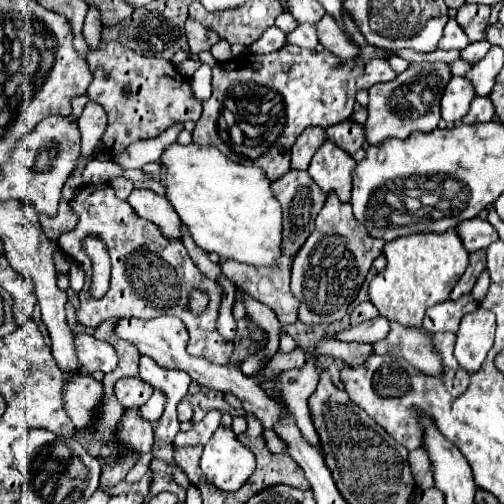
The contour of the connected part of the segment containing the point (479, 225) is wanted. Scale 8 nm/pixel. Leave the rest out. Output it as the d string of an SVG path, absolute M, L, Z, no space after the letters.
M472 218L464 224L460 224L458 232L460 232L460 238L468 252L488 248L490 244L494 244L498 240L496 228L488 220L482 220L482 218Z

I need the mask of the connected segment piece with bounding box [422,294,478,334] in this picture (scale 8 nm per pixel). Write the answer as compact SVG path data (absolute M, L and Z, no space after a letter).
M470 294L464 296L464 298L460 298L460 300L440 302L434 308L426 310L422 326L428 332L432 332L432 334L436 334L436 332L454 332L456 334L462 316L468 314L468 304L470 304L470 312L474 312L478 308Z

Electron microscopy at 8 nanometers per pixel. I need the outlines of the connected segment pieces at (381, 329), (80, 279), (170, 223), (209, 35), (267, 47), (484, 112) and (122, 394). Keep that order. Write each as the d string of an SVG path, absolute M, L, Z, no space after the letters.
M376 316L372 320L366 320L358 326L352 326L340 334L336 334L336 340L346 340L346 342L378 342L384 340L390 332L390 322L384 316Z
M72 266L70 272L68 272L68 278L70 278L70 288L80 292L80 288L84 286L84 272L82 272L82 268L80 266Z
M134 188L132 194L128 196L128 204L136 210L138 216L158 224L166 238L178 238L178 240L182 238L180 218L170 208L170 202L164 200L162 196L154 194L150 190L144 190L144 188Z
M192 18L186 20L186 38L188 38L190 52L194 52L194 54L204 52L204 50L210 50L220 40L220 36L216 32L204 28L202 24L198 24Z
M270 26L260 40L256 40L248 50L250 54L268 54L268 52L274 52L276 48L284 46L286 44L286 34L278 28L278 26Z
M476 96L470 112L462 118L462 122L464 124L478 124L478 122L492 120L494 116L496 116L496 108L494 108L490 96Z
M138 376L120 378L114 388L116 388L116 396L124 408L136 408L136 406L146 404L148 396L152 396L152 392L154 392L154 388L150 384L146 384L144 380L140 380Z

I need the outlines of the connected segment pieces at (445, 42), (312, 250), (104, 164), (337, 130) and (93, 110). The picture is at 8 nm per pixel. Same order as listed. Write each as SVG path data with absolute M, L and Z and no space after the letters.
M450 18L446 28L444 28L444 38L440 40L438 48L442 48L442 50L452 50L452 48L464 50L468 44L470 44L470 40L468 40L466 32L458 26L458 22L454 18Z
M336 192L328 194L316 218L314 232L292 260L292 292L300 302L298 320L304 324L330 324L344 318L348 306L356 300L372 262L382 256L384 244L386 240L372 238L364 224L354 218L348 202L340 202Z
M94 158L92 162L86 164L84 172L82 172L82 182L84 184L104 184L114 180L116 176L120 176L124 170L110 162L108 158Z
M352 120L334 124L332 128L326 128L326 134L340 148L344 148L348 154L354 154L356 150L360 150L362 144L366 142L366 130L364 130L364 126L352 122Z
M90 102L82 116L78 118L78 126L80 126L80 134L82 134L82 152L80 152L80 160L82 158L90 158L96 150L96 146L100 144L100 138L106 130L106 112L104 108L100 108L100 104Z

